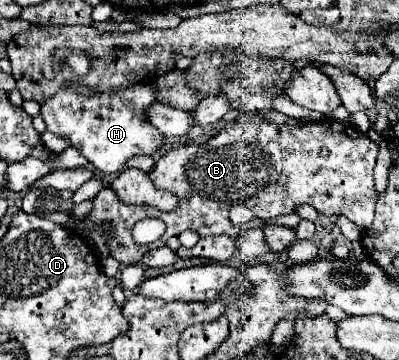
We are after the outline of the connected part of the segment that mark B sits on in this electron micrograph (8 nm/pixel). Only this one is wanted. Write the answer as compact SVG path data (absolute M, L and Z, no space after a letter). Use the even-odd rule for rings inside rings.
M243 113L235 123L223 127L215 137L211 137L203 145L183 145L179 149L169 149L153 167L151 181L155 187L161 187L165 191L171 191L181 197L181 207L171 213L161 213L153 207L129 207L115 201L113 189L101 189L97 197L93 199L93 209L83 221L83 231L95 231L103 223L111 223L113 229L107 233L107 245L111 251L111 257L115 257L119 263L139 263L145 255L145 245L137 245L131 237L131 229L137 221L145 217L157 217L165 221L167 231L163 237L159 237L155 243L149 245L149 249L165 245L165 241L173 235L183 233L185 229L197 231L201 237L209 235L229 235L235 237L237 227L229 219L229 209L235 203L245 203L249 209L255 211L255 223L259 219L275 219L279 215L293 213L299 205L311 205L321 215L345 215L355 225L369 229L373 223L373 211L375 211L375 197L377 191L373 187L373 169L377 161L377 143L371 141L365 133L357 131L351 123L343 125L337 121L323 121L323 123L309 123L303 127L293 125L277 125L269 123L267 119L259 117L259 113ZM321 147L329 151L329 157L321 157Z

